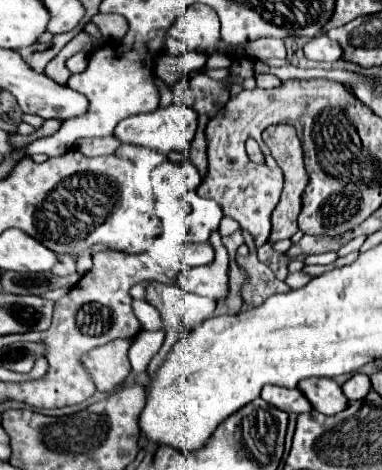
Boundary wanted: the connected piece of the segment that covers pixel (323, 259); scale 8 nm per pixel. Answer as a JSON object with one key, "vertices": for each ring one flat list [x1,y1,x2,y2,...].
{"vertices":[[328,252,318,255,307,256,304,260,305,265,327,265,337,260,337,252]]}

